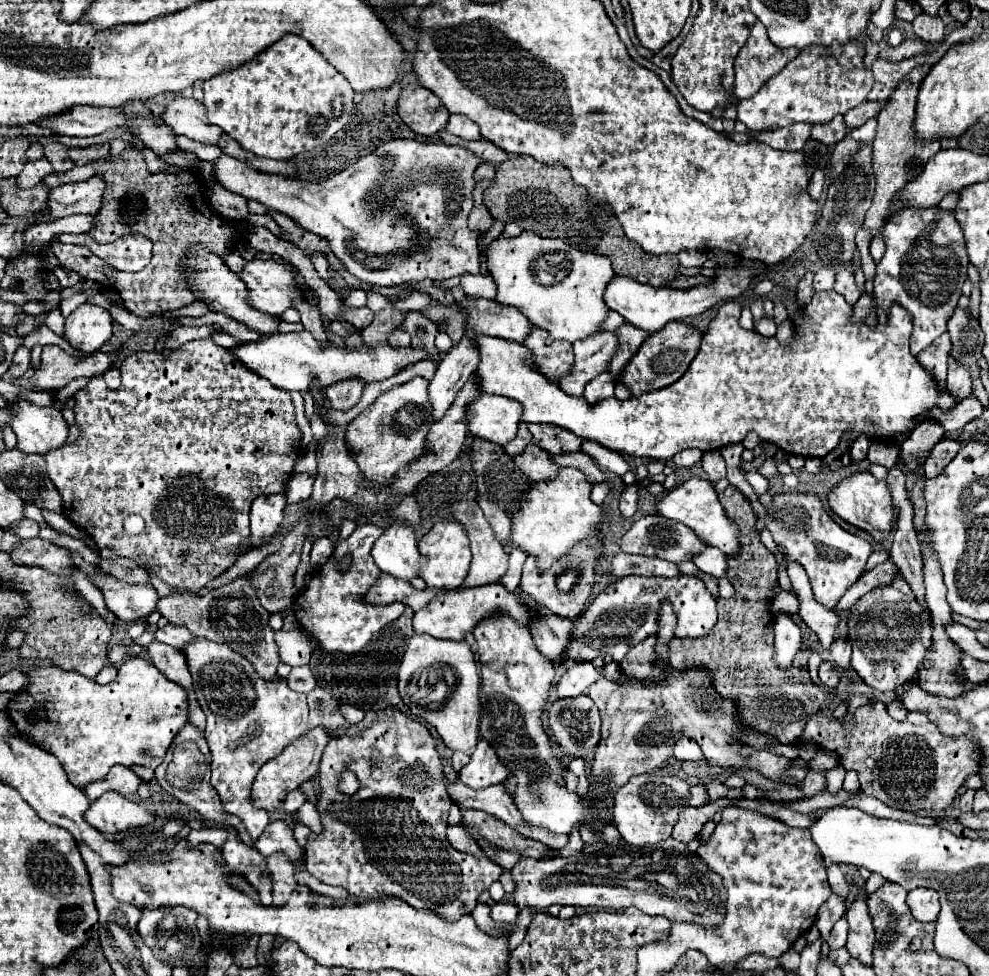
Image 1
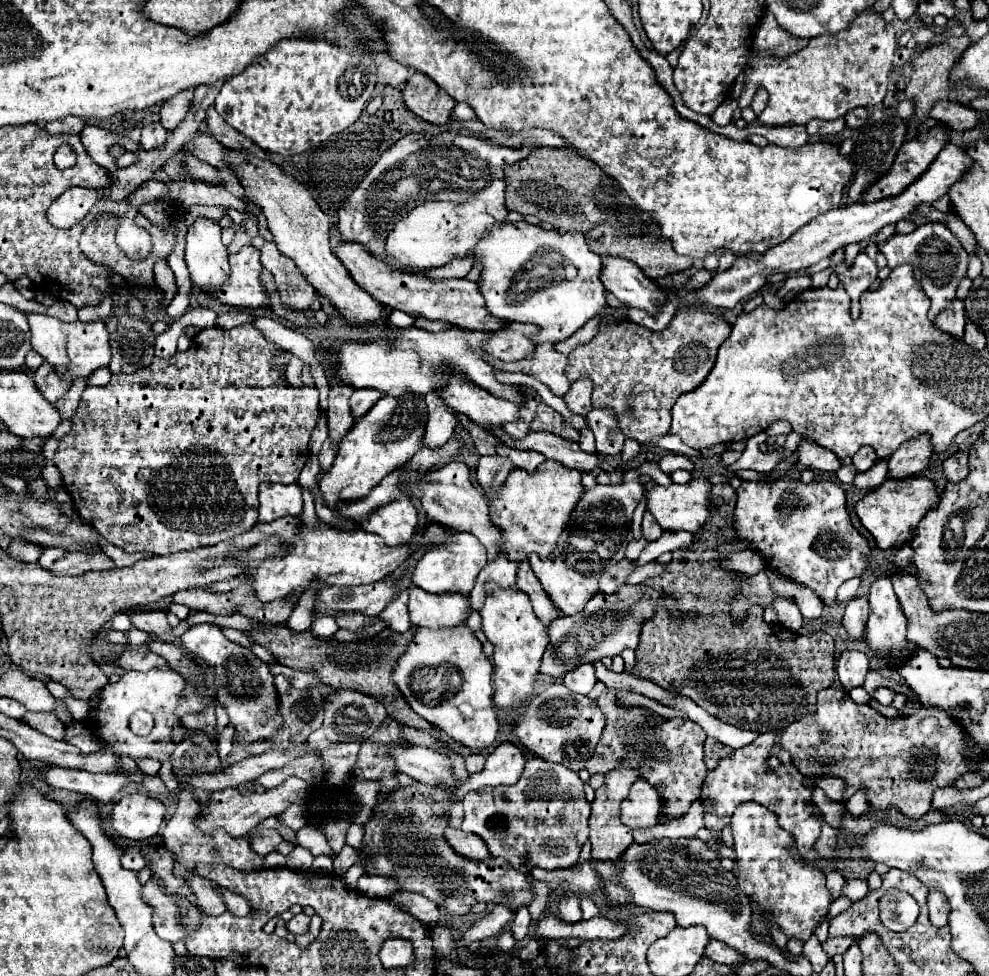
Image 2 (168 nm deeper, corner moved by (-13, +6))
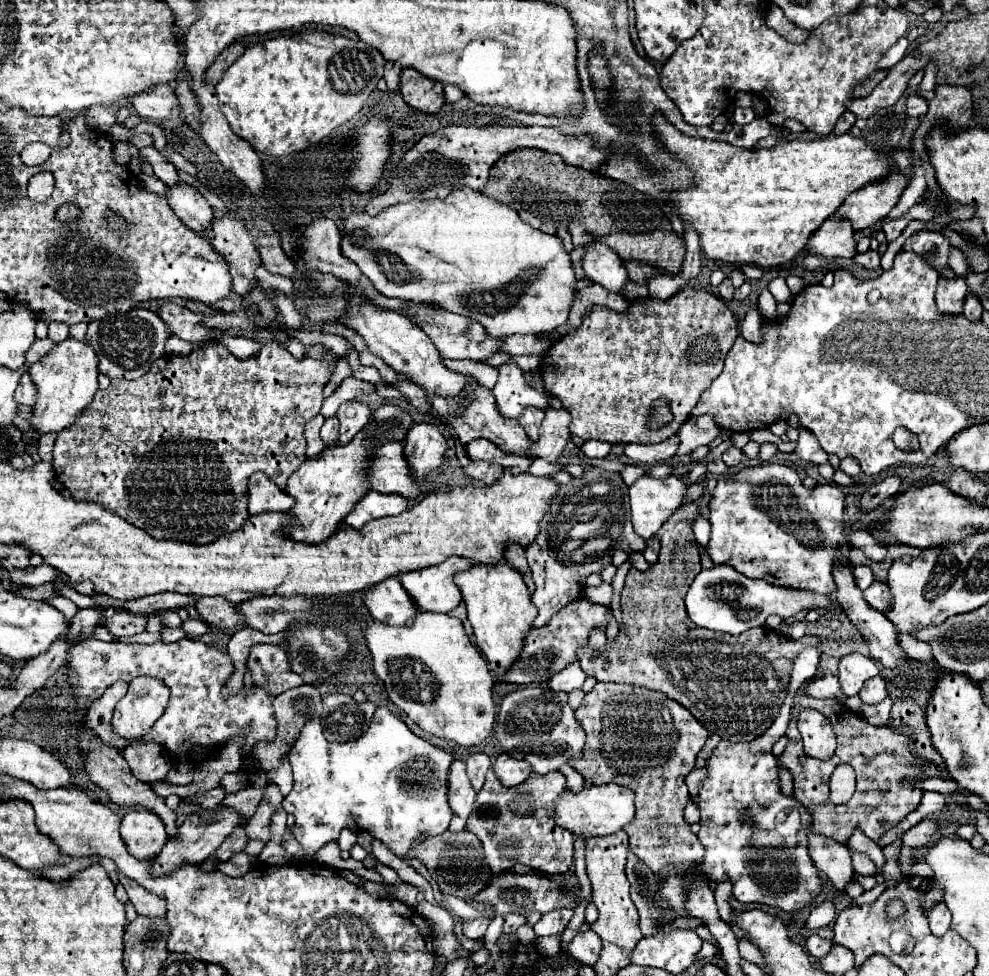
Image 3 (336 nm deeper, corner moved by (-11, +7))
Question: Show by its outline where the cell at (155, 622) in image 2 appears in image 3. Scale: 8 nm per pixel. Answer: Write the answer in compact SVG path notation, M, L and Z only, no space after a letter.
M118 610L112 618L104 622L104 626L110 630L112 636L120 638L120 636L134 636L138 632L144 632L146 622L148 622L148 616L132 614L128 610Z

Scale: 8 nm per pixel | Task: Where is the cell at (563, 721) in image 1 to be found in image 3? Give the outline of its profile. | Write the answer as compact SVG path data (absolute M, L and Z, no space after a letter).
M528 686L510 692L500 706L496 720L496 736L502 752L508 752L516 760L526 760L534 772L546 774L560 770L564 764L572 764L582 756L586 746L586 732L574 716L574 708L568 704L566 692L554 692L548 686Z

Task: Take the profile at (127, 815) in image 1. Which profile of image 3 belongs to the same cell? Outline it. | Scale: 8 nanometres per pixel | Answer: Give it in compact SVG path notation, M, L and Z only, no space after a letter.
M132 806L122 816L122 840L128 844L130 854L144 858L160 852L168 834L164 830L162 820L144 806Z

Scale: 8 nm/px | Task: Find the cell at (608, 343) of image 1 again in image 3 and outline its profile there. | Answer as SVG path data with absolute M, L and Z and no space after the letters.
M548 406L540 428L540 438L534 442L530 450L530 458L540 456L548 462L556 462L570 442L570 422L572 422L572 414L568 408Z

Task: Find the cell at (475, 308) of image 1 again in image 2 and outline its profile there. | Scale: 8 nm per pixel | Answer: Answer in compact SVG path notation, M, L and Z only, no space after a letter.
M340 243L334 251L336 251L338 261L352 275L352 279L384 307L404 311L412 317L424 317L428 321L448 321L468 331L496 331L504 327L504 321L490 317L488 311L484 309L484 299L474 281L430 279L430 277L420 277L420 275L408 277L408 273L396 273L396 271L392 273L392 269L382 265L362 245L356 245L356 243Z

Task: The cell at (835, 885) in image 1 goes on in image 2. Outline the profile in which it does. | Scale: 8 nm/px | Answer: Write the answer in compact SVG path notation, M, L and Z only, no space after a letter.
M852 879L852 881L848 881L846 885L844 885L844 895L848 897L848 899L852 899L852 901L860 901L862 897L866 897L868 895L868 883L866 881L862 881L862 879Z

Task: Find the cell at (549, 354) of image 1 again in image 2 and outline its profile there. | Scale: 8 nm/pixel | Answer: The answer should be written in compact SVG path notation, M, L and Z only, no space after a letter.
M508 323L504 329L498 329L490 335L484 345L484 351L500 361L520 361L536 345L530 341L530 335L536 333L536 325Z

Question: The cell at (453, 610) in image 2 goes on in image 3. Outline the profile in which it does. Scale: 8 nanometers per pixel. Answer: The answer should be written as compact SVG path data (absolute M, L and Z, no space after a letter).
M390 578L374 588L368 588L364 600L376 620L392 626L404 626L408 620L414 620L420 614L418 604L402 588L398 578Z

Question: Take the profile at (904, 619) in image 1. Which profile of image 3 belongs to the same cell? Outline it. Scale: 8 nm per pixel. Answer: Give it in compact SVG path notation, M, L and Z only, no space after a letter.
M874 580L872 586L864 592L864 600L878 612L886 614L890 610L890 604L892 604L892 592L890 592L890 586L886 582L878 582Z

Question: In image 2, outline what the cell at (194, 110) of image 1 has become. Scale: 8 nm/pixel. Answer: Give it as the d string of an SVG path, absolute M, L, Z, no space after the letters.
M182 91L182 93L176 93L174 97L170 97L168 101L162 103L160 107L160 123L172 131L176 129L176 125L186 117L186 113L190 111L190 105L192 105L192 91Z

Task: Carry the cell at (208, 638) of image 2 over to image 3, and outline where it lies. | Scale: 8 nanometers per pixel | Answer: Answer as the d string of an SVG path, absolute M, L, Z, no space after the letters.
M162 628L160 634L162 634L162 640L164 640L164 642L176 642L176 640L188 636L188 634L184 632L184 628Z

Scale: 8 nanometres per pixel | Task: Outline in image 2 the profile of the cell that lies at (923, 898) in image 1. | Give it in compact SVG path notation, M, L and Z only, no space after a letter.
M930 891L928 895L928 911L930 911L930 923L934 927L946 927L948 925L948 899L940 891Z

